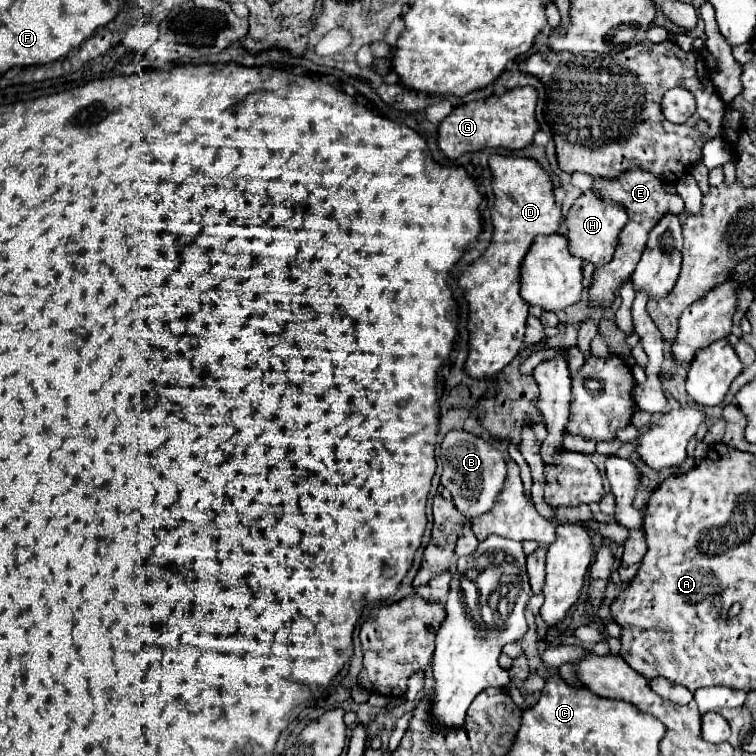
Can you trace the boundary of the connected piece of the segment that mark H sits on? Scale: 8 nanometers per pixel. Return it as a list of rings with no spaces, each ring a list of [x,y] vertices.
[[[591,190],[585,192],[583,196],[577,198],[577,202],[571,206],[565,218],[567,226],[567,240],[569,240],[569,250],[573,256],[591,262],[595,268],[611,262],[613,252],[617,248],[617,238],[621,232],[621,226],[625,226],[627,214],[623,206],[617,204],[605,204],[601,198],[597,198]]]

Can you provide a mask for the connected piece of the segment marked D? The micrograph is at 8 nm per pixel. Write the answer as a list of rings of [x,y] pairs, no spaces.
[[[493,154],[489,158],[489,170],[493,174],[495,194],[491,208],[491,244],[481,258],[457,276],[457,286],[469,304],[469,356],[465,360],[465,372],[475,380],[499,374],[523,350],[529,304],[519,296],[519,268],[533,238],[553,234],[561,224],[561,208],[553,198],[553,182],[535,160]]]

